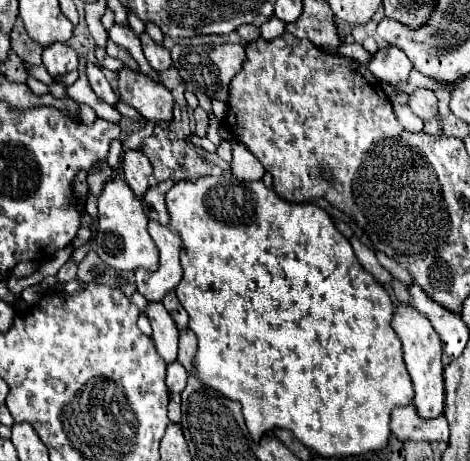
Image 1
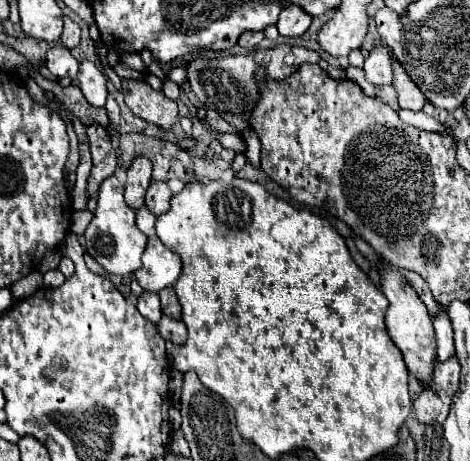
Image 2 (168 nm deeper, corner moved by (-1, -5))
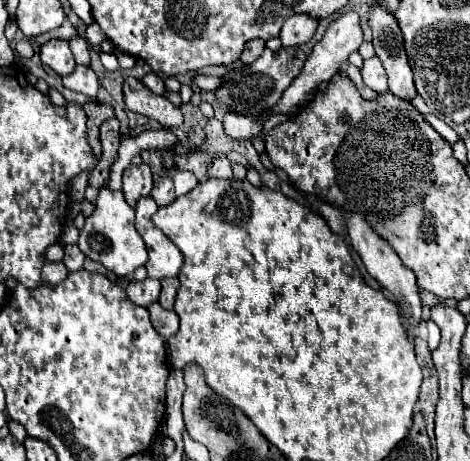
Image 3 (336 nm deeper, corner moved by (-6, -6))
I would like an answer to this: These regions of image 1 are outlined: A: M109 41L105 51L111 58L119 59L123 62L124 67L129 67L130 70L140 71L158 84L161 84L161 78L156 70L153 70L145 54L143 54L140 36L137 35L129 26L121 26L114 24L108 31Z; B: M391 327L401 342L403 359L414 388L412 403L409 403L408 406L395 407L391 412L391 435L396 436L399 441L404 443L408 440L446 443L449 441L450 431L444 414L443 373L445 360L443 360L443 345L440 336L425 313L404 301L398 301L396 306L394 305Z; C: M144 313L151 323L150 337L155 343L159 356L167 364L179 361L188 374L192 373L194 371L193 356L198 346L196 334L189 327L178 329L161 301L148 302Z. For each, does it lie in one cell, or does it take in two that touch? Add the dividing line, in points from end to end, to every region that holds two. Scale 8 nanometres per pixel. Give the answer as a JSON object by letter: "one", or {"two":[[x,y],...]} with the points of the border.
{"A":{"two":[[110,38],[130,54],[137,63],[139,70]]},"B":{"two":[[412,402],[416,411],[422,417],[435,417],[439,413],[443,413]]},"C":{"two":[[179,329],[176,351],[177,360]]}}

